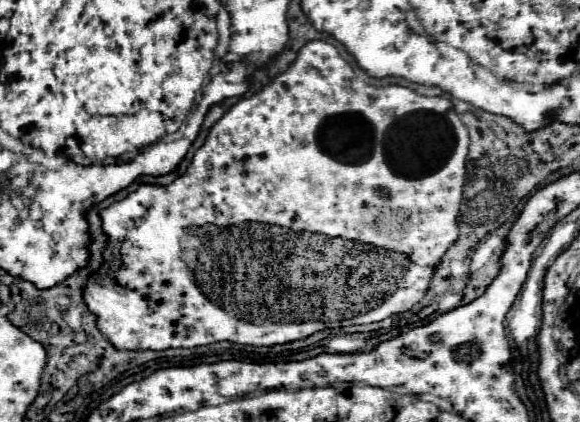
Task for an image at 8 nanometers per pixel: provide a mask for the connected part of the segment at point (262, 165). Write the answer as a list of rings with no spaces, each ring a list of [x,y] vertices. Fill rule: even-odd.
[[[311,40],[307,42],[299,54],[297,54],[297,66],[291,66],[287,72],[283,72],[279,78],[273,80],[273,84],[269,84],[267,88],[263,88],[261,92],[253,94],[251,98],[245,98],[245,100],[239,100],[229,112],[223,114],[223,118],[211,128],[205,144],[195,152],[187,172],[177,178],[173,184],[169,186],[139,186],[137,192],[131,192],[125,200],[121,202],[115,202],[111,204],[109,208],[105,208],[101,212],[101,220],[103,220],[103,230],[107,232],[109,236],[109,246],[105,250],[105,268],[107,270],[113,270],[113,276],[115,276],[115,290],[105,290],[101,286],[101,290],[97,290],[97,278],[89,280],[87,286],[85,286],[85,302],[87,302],[87,308],[89,312],[93,312],[97,316],[97,328],[109,338],[109,342],[115,346],[115,348],[121,348],[121,350],[167,350],[167,348],[193,348],[193,346],[203,346],[203,344],[211,344],[211,342],[221,342],[221,340],[229,340],[229,342],[237,342],[237,344],[249,344],[249,346],[273,346],[273,344],[285,344],[285,342],[293,342],[293,340],[301,340],[301,338],[307,338],[311,336],[313,332],[319,332],[319,330],[325,330],[325,328],[341,328],[341,326],[349,326],[349,322],[361,322],[361,324],[369,324],[369,322],[381,322],[385,320],[387,316],[391,314],[399,314],[399,312],[405,312],[405,310],[411,310],[427,292],[427,286],[429,286],[429,280],[431,280],[431,274],[433,274],[433,268],[439,264],[441,256],[445,254],[445,250],[457,240],[459,236],[459,230],[457,230],[457,214],[459,214],[459,204],[461,204],[461,192],[463,192],[463,182],[465,182],[465,160],[467,160],[467,146],[469,146],[469,134],[467,134],[467,128],[463,126],[461,118],[455,114],[451,102],[443,96],[435,96],[435,98],[429,98],[429,96],[419,96],[415,94],[413,90],[409,88],[403,88],[403,86],[369,86],[369,84],[363,84],[361,80],[355,78],[351,66],[339,56],[337,48],[329,42],[321,42],[321,40]],[[299,230],[307,230],[307,232],[319,232],[319,234],[297,234],[297,238],[293,238],[295,232]]]

